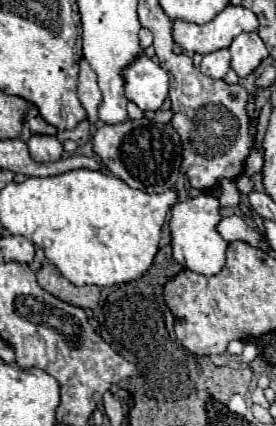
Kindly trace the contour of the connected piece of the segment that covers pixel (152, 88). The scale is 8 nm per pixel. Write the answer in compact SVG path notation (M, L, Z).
M144 53L122 69L126 99L136 103L142 111L162 109L168 97L168 73Z

